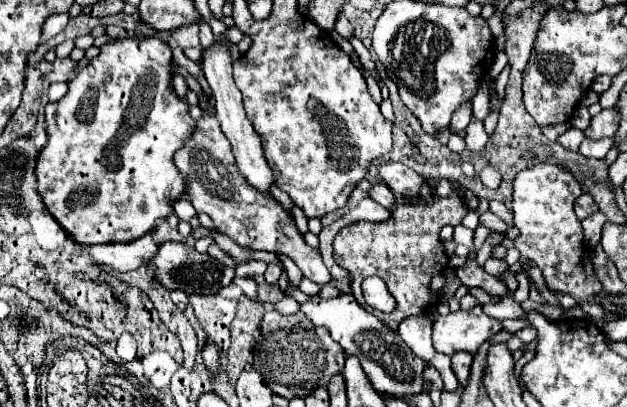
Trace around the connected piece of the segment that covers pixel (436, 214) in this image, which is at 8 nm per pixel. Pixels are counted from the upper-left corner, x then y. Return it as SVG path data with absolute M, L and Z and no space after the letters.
M457 195L447 199L437 197L437 201L417 201L409 205L397 205L393 209L391 219L383 223L353 223L343 227L335 241L335 261L347 269L353 277L351 289L355 299L365 305L361 283L365 277L377 275L385 281L389 293L397 301L397 309L393 313L381 313L369 305L365 311L373 311L377 319L381 319L389 329L397 329L399 323L409 315L421 315L427 307L435 305L435 297L429 291L429 279L435 273L443 273L447 269L447 255L443 251L439 231L443 225L459 225L461 219L467 215L467 207Z

